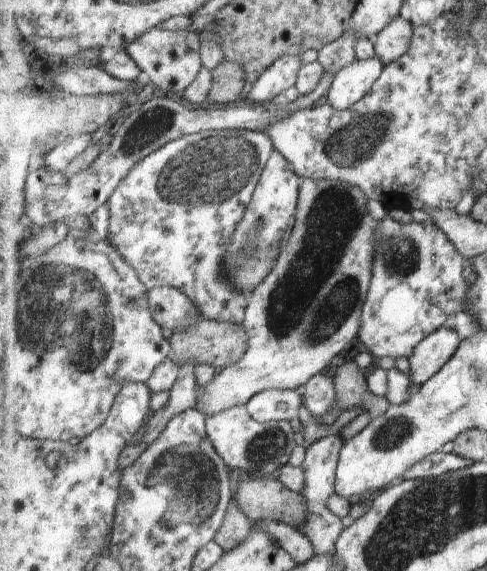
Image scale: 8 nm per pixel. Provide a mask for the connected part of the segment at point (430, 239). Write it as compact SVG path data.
M390 215L385 216L382 222L378 225L378 236L376 237L375 247L376 256L374 259L374 278L372 279L370 290L367 296L367 301L363 310L363 328L360 331L359 339L370 349L370 353L375 360L381 357L407 357L411 358L415 354L416 349L420 343L427 339L431 334L434 334L440 329L441 325L445 325L445 321L453 315L453 313L459 313L461 311L467 311L469 309L470 301L467 299L467 293L469 293L469 281L465 277L466 257L455 247L455 244L451 241L450 235L447 235L443 228L440 228L433 222L401 222L397 219L393 219Z

